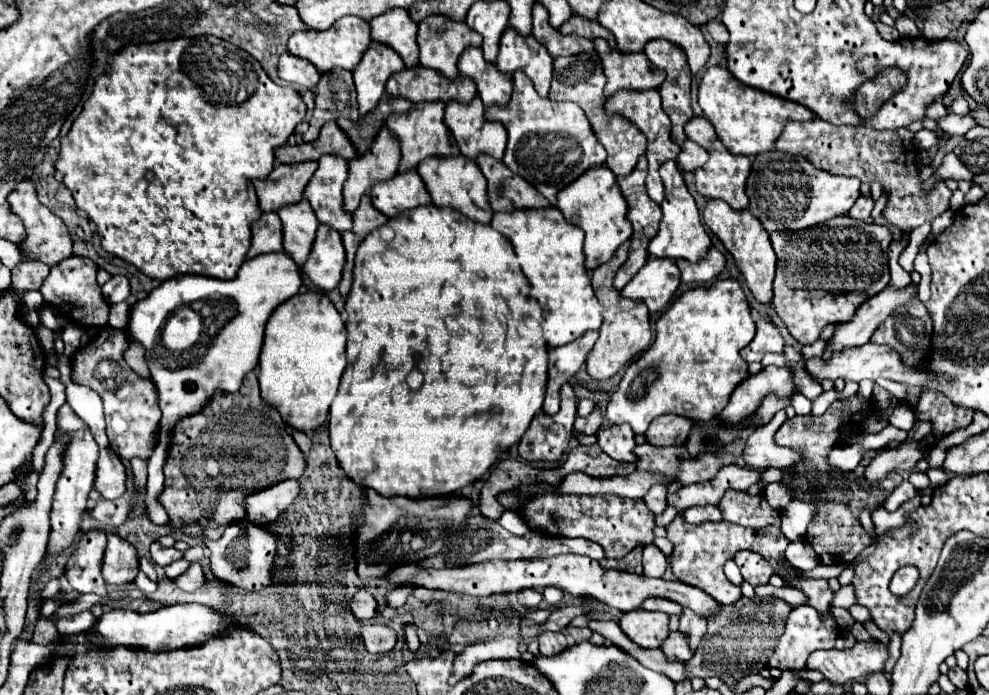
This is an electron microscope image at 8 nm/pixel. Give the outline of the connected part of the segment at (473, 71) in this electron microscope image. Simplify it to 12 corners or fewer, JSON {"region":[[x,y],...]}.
{"region":[[466,48],[458,60],[462,76],[476,82],[484,106],[506,104],[512,74],[486,62],[482,48]]}

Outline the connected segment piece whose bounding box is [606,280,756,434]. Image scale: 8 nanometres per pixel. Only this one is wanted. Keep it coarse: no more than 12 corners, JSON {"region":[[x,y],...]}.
{"region":[[736,280],[686,290],[610,396],[610,424],[718,416],[754,338]]}

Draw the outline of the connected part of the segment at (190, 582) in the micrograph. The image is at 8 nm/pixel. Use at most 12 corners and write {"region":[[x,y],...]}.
{"region":[[192,564],[174,580],[178,588],[194,592],[204,586],[204,572]]}

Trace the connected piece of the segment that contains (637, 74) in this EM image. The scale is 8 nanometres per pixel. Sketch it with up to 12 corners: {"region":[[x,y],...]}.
{"region":[[594,46],[604,64],[606,98],[616,90],[648,90],[664,82],[664,70],[644,52]]}

